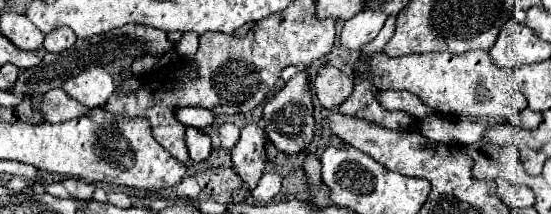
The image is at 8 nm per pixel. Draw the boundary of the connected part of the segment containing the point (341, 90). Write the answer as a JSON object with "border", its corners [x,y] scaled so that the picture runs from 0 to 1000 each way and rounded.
{"border":[[[584,308],[577,355],[566,374],[566,393],[570,393],[581,486],[595,514],[613,505],[642,430],[642,374],[628,346],[621,346],[606,308]]]}

